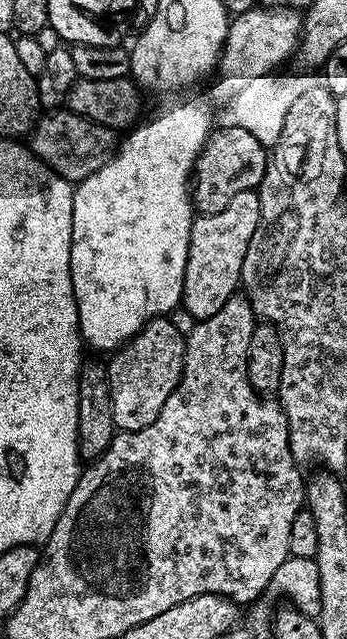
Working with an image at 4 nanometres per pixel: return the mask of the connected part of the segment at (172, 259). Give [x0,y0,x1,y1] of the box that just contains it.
[71,97,215,351]

